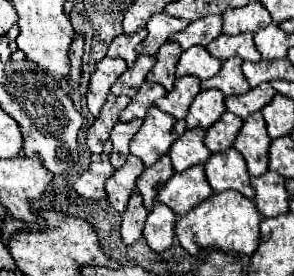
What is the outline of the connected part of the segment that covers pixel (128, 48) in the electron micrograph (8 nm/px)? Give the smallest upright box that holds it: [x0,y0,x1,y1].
[108,29,146,65]

